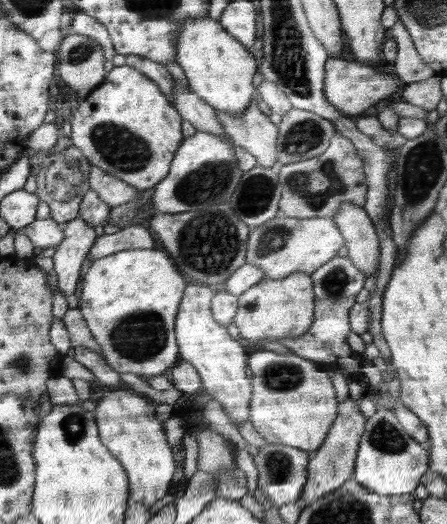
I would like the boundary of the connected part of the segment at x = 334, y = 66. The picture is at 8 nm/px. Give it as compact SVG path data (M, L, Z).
M330 57L325 62L326 77L324 77L324 96L342 114L348 116L361 115L371 105L381 99L396 93L403 83L396 74L391 74L390 69L380 69L342 58Z

